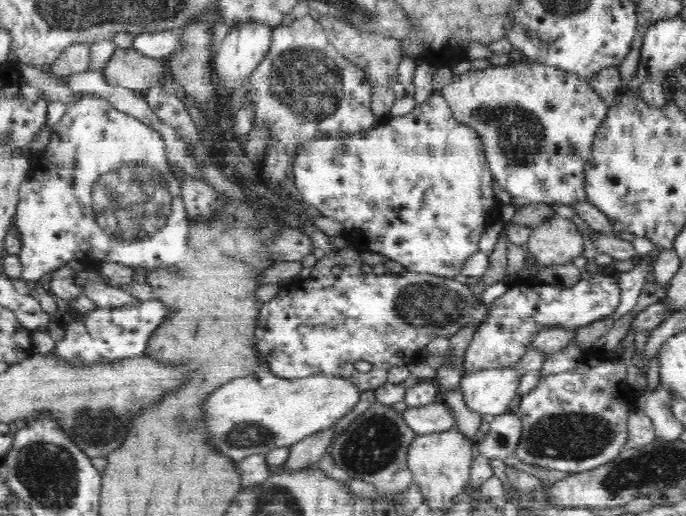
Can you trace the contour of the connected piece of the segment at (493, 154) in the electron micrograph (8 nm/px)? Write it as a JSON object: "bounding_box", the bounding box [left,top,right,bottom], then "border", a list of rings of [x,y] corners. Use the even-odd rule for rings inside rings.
{"bounding_box":[439,60,610,210],"border":[[[528,60],[482,70],[471,68],[459,76],[448,78],[439,92],[454,118],[480,135],[490,172],[498,186],[510,194],[511,204],[516,210],[551,204],[574,207],[580,202],[588,202],[587,161],[591,156],[592,142],[610,110],[609,102],[592,88],[589,80],[575,72]]]}

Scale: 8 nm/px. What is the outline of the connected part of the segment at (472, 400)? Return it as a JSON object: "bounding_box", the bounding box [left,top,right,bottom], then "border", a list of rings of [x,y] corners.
{"bounding_box":[460,367,521,417],"border":[[[514,367],[477,372],[467,370],[466,376],[462,375],[460,391],[468,410],[480,416],[496,417],[509,412],[521,377]]]}

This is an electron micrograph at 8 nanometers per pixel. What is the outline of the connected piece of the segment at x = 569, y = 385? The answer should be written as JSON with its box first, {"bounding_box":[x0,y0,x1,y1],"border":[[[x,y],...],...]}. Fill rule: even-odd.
{"bounding_box":[515,348,635,474],"border":[[[617,348],[608,352],[589,349],[574,370],[547,375],[534,390],[523,396],[515,413],[522,424],[521,439],[515,450],[518,460],[570,474],[591,471],[614,460],[626,446],[628,417],[635,409],[628,401],[632,392],[627,383],[627,367],[623,359]]]}

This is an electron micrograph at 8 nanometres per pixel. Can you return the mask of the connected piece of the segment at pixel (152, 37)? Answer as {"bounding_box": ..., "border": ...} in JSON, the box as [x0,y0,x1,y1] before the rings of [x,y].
{"bounding_box":[132,30,182,59],"border":[[[180,30],[134,35],[132,47],[146,56],[166,59],[182,48]]]}

